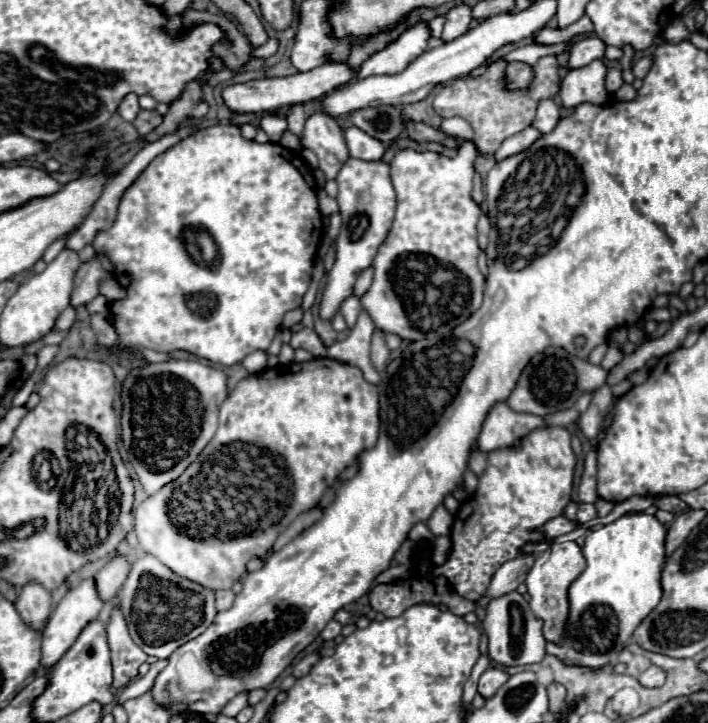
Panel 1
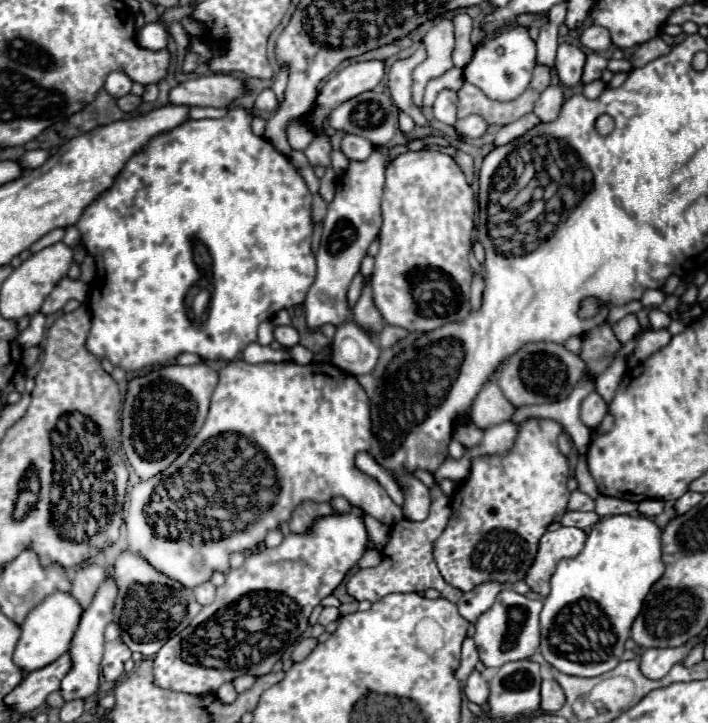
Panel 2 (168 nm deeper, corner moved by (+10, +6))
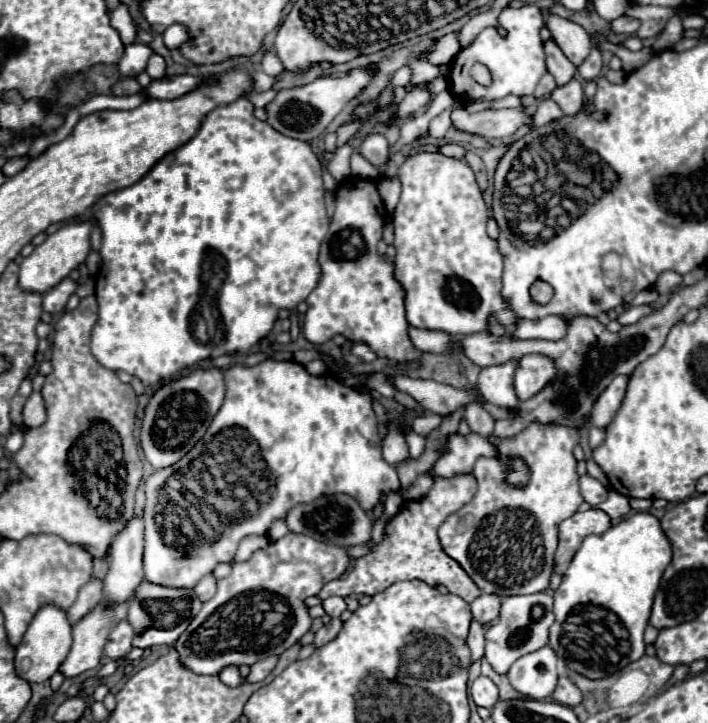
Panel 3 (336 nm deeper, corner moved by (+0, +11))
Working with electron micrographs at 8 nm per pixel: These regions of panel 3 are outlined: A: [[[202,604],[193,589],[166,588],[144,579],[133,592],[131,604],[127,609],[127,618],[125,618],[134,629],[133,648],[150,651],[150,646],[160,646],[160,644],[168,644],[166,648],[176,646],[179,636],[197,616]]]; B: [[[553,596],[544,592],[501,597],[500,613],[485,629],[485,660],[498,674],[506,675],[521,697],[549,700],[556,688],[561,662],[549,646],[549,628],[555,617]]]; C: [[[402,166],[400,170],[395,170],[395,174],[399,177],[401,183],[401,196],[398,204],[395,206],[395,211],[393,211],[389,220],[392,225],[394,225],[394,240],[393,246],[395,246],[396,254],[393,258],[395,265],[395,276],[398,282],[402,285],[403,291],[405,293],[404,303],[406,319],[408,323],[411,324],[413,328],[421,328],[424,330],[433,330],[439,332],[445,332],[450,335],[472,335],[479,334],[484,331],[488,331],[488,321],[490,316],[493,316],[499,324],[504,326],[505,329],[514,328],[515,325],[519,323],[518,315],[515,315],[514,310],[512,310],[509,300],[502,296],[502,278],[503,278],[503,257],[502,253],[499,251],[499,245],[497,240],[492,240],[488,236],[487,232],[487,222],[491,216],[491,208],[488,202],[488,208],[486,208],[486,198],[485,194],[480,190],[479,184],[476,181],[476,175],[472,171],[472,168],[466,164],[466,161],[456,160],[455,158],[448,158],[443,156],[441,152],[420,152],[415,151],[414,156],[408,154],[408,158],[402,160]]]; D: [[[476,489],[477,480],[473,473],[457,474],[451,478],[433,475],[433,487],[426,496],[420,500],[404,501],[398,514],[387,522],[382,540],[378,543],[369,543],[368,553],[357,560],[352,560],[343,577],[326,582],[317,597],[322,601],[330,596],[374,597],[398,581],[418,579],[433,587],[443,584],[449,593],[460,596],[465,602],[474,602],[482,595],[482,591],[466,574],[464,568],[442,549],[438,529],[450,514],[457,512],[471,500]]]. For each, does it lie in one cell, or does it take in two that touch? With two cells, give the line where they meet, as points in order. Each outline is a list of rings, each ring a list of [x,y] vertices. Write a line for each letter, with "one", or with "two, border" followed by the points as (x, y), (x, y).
A: one
B: two, border (548, 645), (542, 645), (522, 655), (509, 668), (506, 674)
C: one
D: one

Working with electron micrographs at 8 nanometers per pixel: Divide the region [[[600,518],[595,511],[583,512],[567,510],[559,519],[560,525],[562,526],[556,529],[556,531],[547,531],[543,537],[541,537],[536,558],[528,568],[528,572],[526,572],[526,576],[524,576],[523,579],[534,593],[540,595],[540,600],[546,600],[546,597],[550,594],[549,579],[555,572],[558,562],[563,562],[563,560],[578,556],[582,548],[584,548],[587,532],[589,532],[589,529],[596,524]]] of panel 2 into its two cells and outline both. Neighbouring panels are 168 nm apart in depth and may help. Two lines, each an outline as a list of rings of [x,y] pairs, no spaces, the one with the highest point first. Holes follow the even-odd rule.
[[[570,511],[564,512],[564,515],[559,519],[561,527],[577,527],[589,532],[589,529],[599,521],[599,517],[595,511]]]
[[[560,527],[556,531],[547,531],[538,544],[538,552],[528,568],[523,581],[546,600],[550,594],[549,579],[555,572],[558,562],[577,557],[584,548],[587,532],[577,527]]]

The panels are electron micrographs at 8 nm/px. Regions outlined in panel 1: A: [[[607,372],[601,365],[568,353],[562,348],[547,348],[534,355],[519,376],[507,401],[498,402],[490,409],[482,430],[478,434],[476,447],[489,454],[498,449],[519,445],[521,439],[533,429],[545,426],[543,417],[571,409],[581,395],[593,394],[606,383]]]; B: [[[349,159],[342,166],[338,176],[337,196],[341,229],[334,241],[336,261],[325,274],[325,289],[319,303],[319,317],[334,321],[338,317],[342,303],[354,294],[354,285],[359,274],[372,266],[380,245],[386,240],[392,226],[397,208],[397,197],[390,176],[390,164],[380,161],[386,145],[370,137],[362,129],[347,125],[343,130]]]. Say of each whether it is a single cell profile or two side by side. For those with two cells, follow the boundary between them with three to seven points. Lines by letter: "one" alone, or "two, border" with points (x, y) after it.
A: two, border (505, 402), (514, 410), (535, 414), (542, 418)
B: two, border (349, 157), (352, 156), (367, 161), (379, 161)

